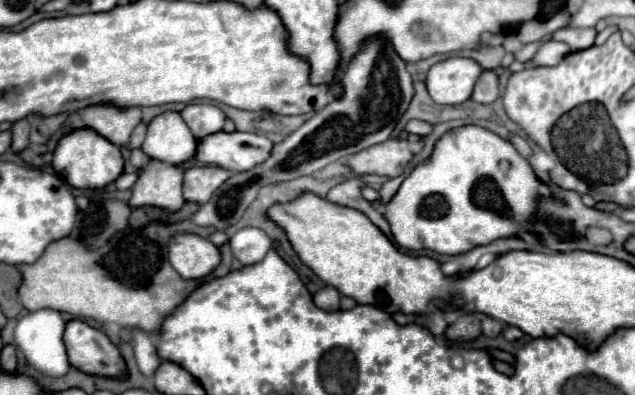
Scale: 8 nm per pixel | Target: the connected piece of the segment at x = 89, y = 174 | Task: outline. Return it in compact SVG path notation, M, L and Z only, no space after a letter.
M84 128L84 130L74 130L66 134L58 142L54 160L52 160L52 168L62 180L66 180L74 188L102 190L124 172L124 158L118 146L114 146L112 142L106 142L106 138L102 138L100 134L94 134L94 130Z

